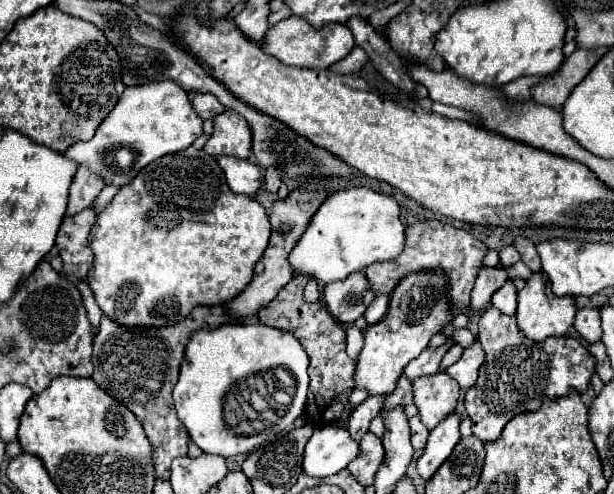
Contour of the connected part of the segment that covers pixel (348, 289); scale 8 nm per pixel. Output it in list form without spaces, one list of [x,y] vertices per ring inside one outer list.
[[[353,272],[349,280],[327,284],[323,290],[329,312],[343,324],[353,324],[365,314],[365,308],[373,302],[375,294],[369,288],[369,280],[363,272]]]

